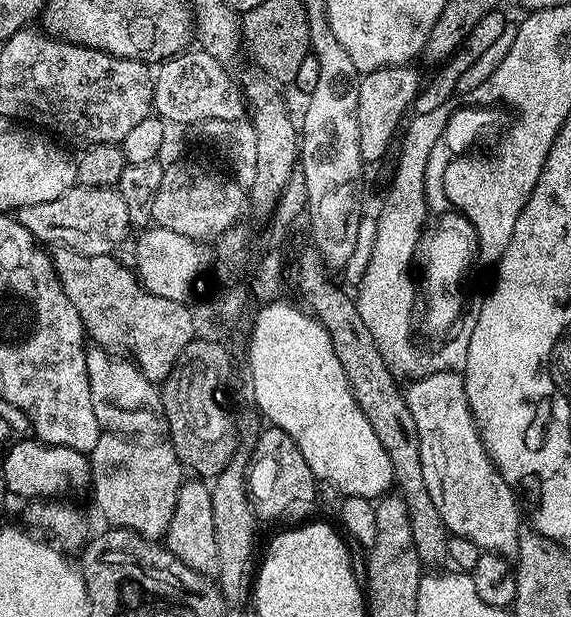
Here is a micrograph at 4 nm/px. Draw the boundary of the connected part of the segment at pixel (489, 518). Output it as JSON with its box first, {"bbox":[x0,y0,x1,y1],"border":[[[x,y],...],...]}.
{"bbox":[404,371,522,561],"border":[[[430,371],[428,375],[413,379],[407,385],[409,387],[404,391],[404,400],[410,413],[414,413],[414,425],[418,429],[422,481],[426,481],[430,501],[434,501],[434,509],[438,509],[438,517],[442,517],[444,526],[453,536],[468,538],[480,547],[481,552],[492,551],[509,561],[515,560],[522,530],[520,507],[516,504],[518,495],[499,475],[488,456],[488,450],[484,447],[472,411],[468,407],[463,374],[454,371]]]}

